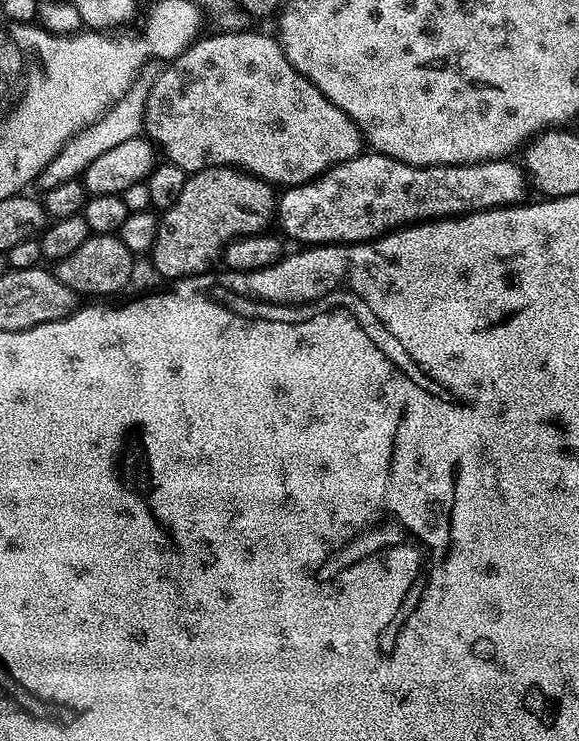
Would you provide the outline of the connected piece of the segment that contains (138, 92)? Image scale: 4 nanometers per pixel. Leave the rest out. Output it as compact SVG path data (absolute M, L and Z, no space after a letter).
M134 86L115 107L109 109L92 127L84 128L52 159L38 177L41 189L47 190L62 182L70 182L83 177L86 166L90 166L90 162L94 162L94 158L99 158L102 154L106 154L106 150L111 150L112 147L119 146L120 143L127 140L135 140L141 135L144 126L144 103L148 100L148 88L140 87Z

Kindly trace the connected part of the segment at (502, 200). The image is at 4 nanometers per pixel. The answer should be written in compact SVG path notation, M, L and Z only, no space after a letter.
M375 150L369 153L369 156L361 154L353 160L347 160L345 164L339 164L308 184L285 187L279 193L274 213L275 223L280 223L279 231L289 241L297 240L300 246L363 244L366 240L376 240L385 232L394 232L410 224L447 220L453 216L519 204L525 199L524 191L530 188L523 167L517 161L515 164L512 158L479 160L477 164L432 164L428 168L419 168L382 156Z

